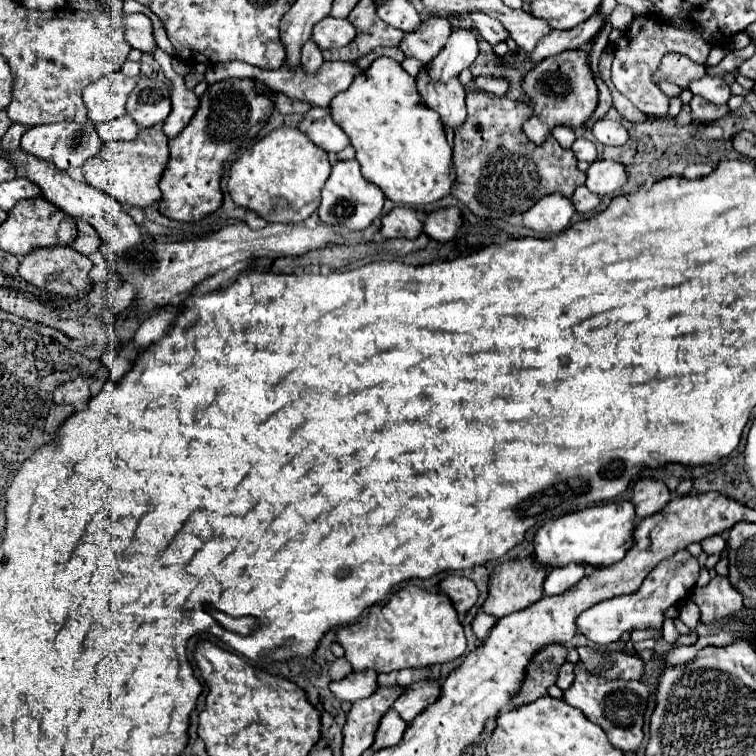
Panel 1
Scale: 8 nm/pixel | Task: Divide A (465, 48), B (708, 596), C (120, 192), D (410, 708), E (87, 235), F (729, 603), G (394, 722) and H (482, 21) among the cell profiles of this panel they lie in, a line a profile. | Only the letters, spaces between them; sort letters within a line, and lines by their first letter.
A
B F
C
D
E
G
H

